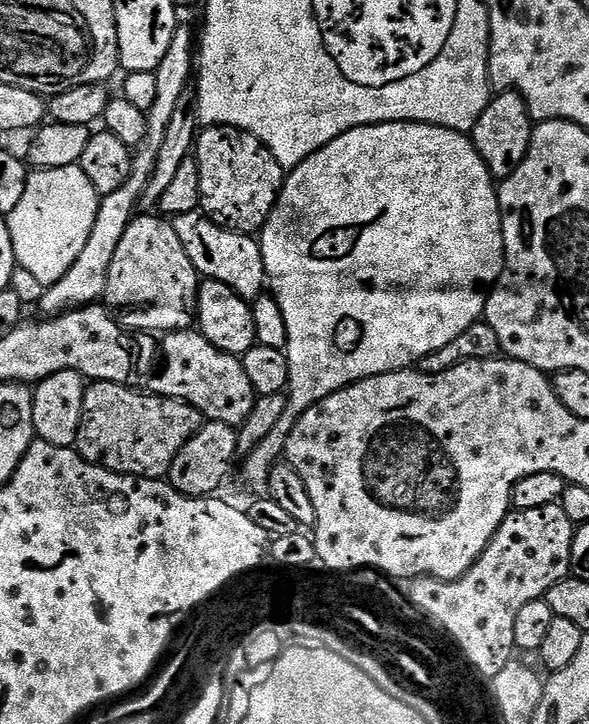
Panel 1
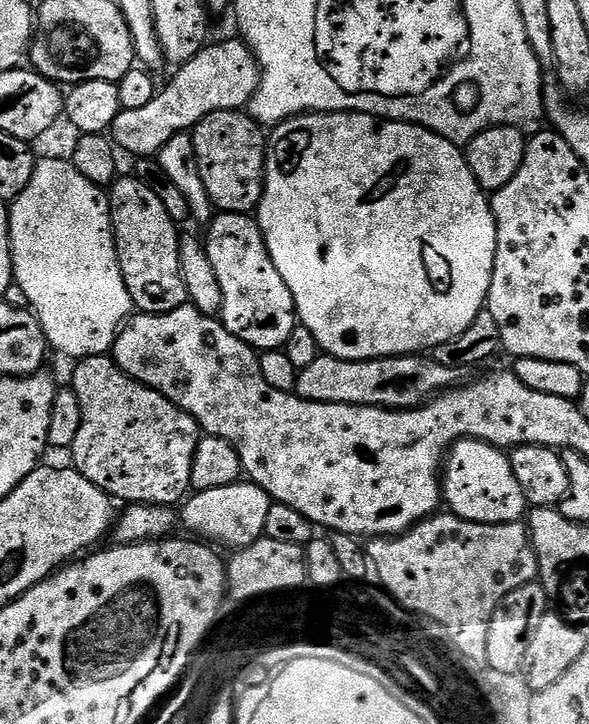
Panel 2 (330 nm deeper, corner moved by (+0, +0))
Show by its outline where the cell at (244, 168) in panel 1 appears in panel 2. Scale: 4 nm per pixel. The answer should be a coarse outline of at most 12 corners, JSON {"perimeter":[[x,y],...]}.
{"perimeter":[[247,111],[190,132],[213,209],[251,213],[266,132]]}

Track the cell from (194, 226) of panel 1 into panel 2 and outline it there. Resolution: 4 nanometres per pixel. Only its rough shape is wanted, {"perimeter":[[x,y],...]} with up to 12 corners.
{"perimeter":[[213,215],[208,257],[220,323],[254,350],[283,349],[296,303],[259,223]]}

